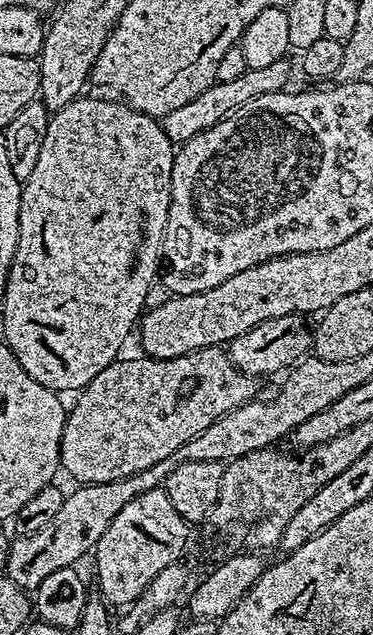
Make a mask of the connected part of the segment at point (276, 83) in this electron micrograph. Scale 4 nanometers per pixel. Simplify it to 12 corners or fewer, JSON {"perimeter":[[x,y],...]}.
{"perimeter":[[290,60],[244,68],[161,119],[178,147],[249,99],[282,93]]}

